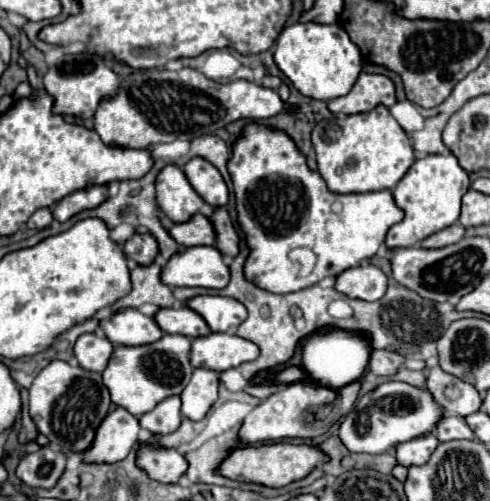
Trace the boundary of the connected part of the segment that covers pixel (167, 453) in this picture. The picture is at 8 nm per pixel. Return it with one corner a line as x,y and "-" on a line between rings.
153,441
153,443
139,443
137,467
143,469
155,481
177,483
187,469
187,461
177,449
163,447
157,441

